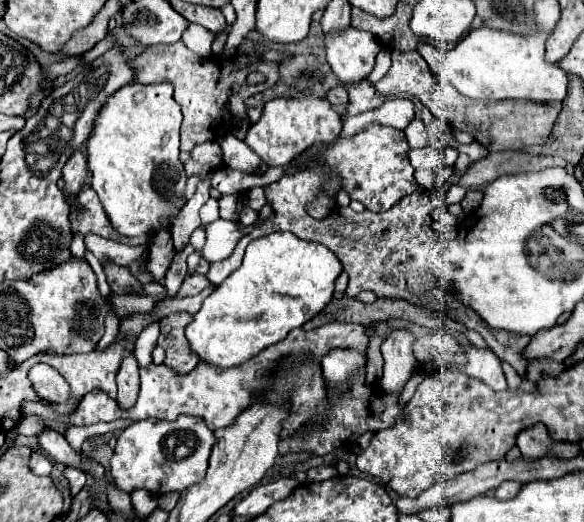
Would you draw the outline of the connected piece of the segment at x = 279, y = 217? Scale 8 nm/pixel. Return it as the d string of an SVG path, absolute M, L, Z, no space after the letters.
M317 165L311 169L299 169L267 185L265 197L267 197L267 203L273 207L273 215L265 223L261 223L257 229L247 233L227 259L211 265L207 273L211 283L213 285L223 283L223 279L229 277L241 265L245 247L253 239L259 239L275 231L291 231L299 239L323 243L327 249L331 249L337 255L337 259L343 265L343 271L349 275L349 285L345 291L347 297L355 297L359 291L371 289L377 293L377 297L407 299L409 303L421 309L441 311L449 315L453 321L465 325L467 329L477 331L485 339L485 343L499 355L499 359L507 361L519 373L521 379L527 379L529 359L523 355L523 351L529 345L531 337L489 327L469 305L465 305L459 299L459 295L455 295L455 291L441 289L441 285L435 283L431 271L425 269L425 253L429 253L435 243L441 243L441 235L433 229L433 219L431 219L431 201L435 199L437 191L427 191L427 193L415 191L411 195L405 195L389 211L383 211L383 213L373 213L369 209L355 213L349 207L335 205L335 209L325 219L313 219L311 215L307 215L305 207L317 199L317 193L325 193L325 195L331 195L331 199L335 199L340 189L339 175L325 169L323 165Z

